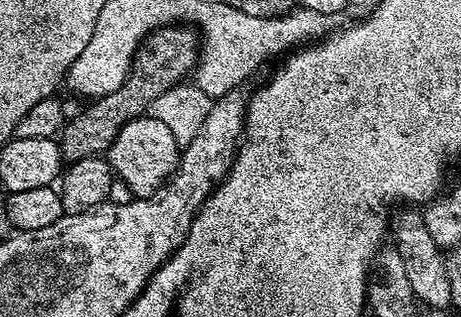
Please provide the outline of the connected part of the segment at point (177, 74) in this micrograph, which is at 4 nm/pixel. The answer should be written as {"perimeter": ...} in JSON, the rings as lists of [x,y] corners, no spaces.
{"perimeter":[[[167,26],[147,36],[136,50],[134,61],[130,63],[130,72],[120,90],[97,97],[93,102],[87,103],[90,105],[79,116],[71,115],[63,123],[60,133],[63,161],[73,162],[80,158],[109,153],[116,134],[120,134],[123,126],[138,116],[147,115],[149,106],[160,94],[172,90],[193,73],[194,65],[198,62],[199,41],[193,31],[179,31],[182,32],[179,36],[174,32],[177,31]]]}

